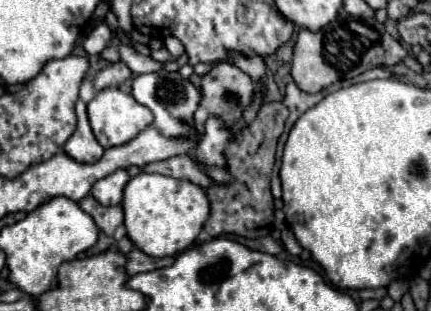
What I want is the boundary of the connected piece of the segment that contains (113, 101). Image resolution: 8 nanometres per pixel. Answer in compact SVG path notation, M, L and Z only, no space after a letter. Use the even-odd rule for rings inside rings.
M107 87L103 91L99 91L95 95L95 99L87 105L87 113L89 113L89 123L91 129L97 137L97 141L107 149L107 147L117 147L117 145L125 145L125 141L131 141L133 137L137 137L145 127L149 127L153 123L153 113L137 103L133 99L133 95L123 93L117 87Z

